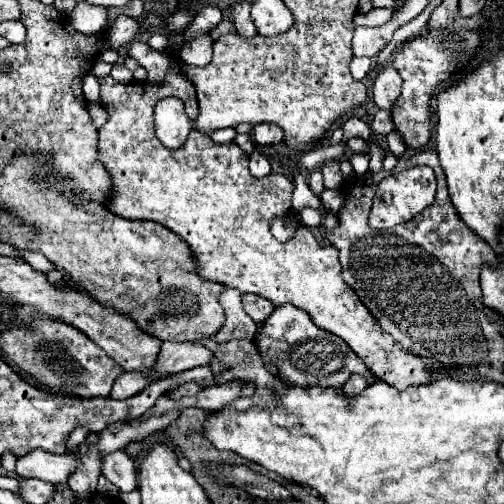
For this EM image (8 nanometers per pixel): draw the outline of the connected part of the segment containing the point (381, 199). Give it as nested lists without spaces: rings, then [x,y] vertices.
[[[414,166],[398,174],[392,174],[376,186],[374,204],[370,210],[370,226],[382,230],[404,224],[412,220],[418,212],[422,212],[426,206],[430,206],[434,196],[436,196],[436,176],[430,166]]]

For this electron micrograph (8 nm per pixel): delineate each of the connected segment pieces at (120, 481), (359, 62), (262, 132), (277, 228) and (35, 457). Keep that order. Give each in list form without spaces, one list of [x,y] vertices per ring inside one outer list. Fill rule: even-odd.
[[[124,450],[102,454],[102,476],[122,492],[132,492],[136,488],[136,468]]]
[[[354,58],[350,62],[350,72],[356,80],[364,80],[372,68],[372,58]]]
[[[256,124],[254,126],[254,142],[256,144],[278,144],[284,138],[284,132],[278,124]]]
[[[292,212],[288,220],[274,218],[271,222],[271,233],[280,242],[286,242],[288,238],[292,238],[296,224],[298,224],[298,212]]]
[[[28,452],[28,456],[18,458],[16,474],[24,478],[40,478],[44,482],[64,484],[68,476],[80,466],[80,458],[76,454],[48,454],[48,452]]]

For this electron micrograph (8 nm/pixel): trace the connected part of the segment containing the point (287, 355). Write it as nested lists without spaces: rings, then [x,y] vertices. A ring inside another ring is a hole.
[[[292,304],[274,308],[274,312],[258,330],[256,346],[266,370],[288,386],[300,386],[304,390],[320,386],[340,392],[344,380],[348,380],[352,374],[364,376],[368,384],[376,382],[376,376],[364,366],[364,362],[350,350],[350,346],[342,338],[336,338],[332,332],[318,328],[312,318],[304,314],[304,310]]]

